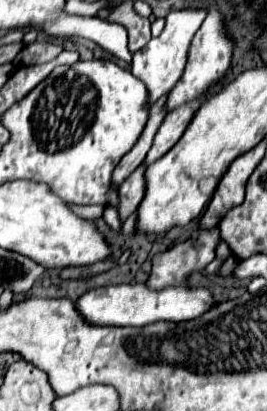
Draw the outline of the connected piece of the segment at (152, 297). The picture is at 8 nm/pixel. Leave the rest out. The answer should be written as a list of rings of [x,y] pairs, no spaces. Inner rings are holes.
[[[127,283],[127,285],[109,285],[109,287],[95,287],[85,291],[77,301],[75,307],[83,319],[91,325],[131,325],[143,327],[155,321],[189,321],[203,315],[211,305],[213,297],[203,287],[167,287],[161,291],[151,291],[145,283]]]

